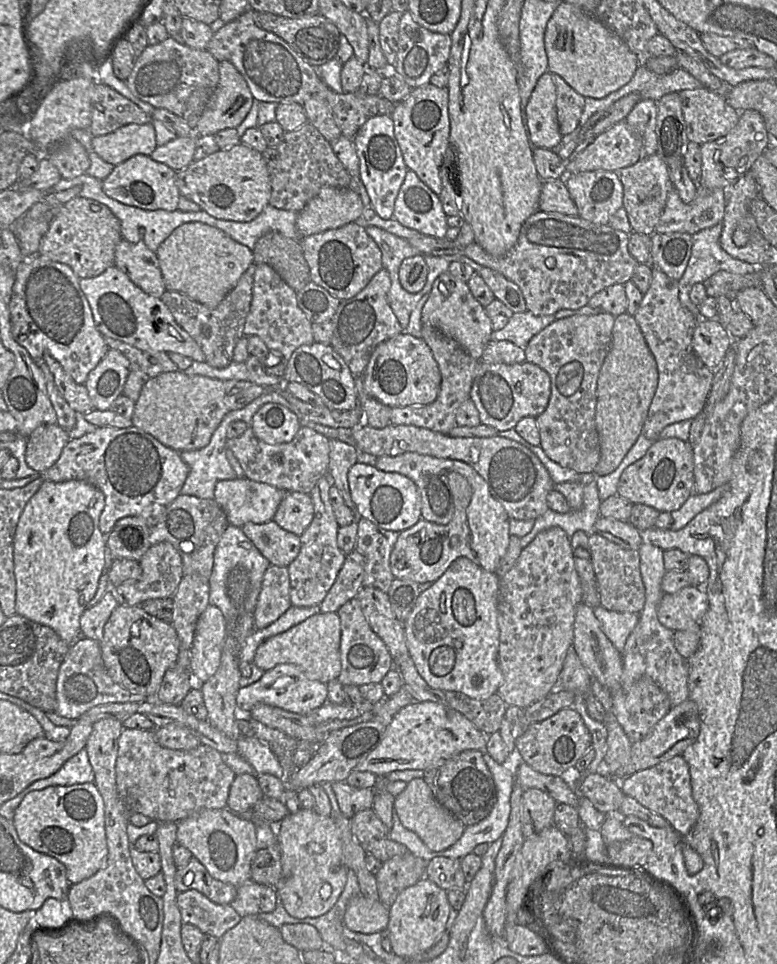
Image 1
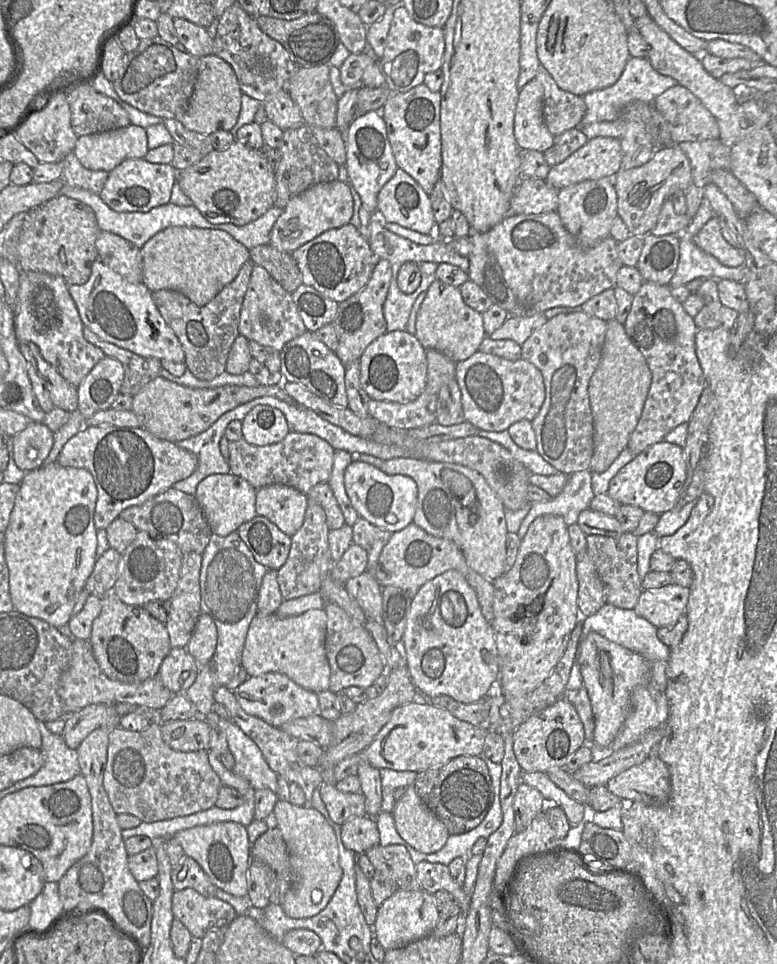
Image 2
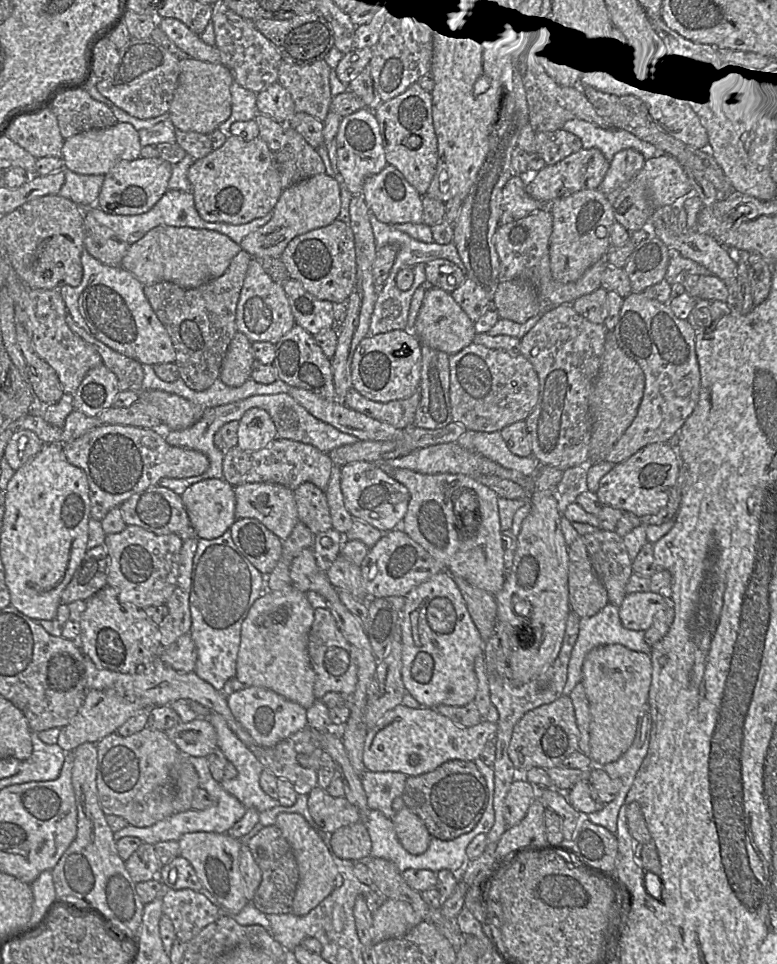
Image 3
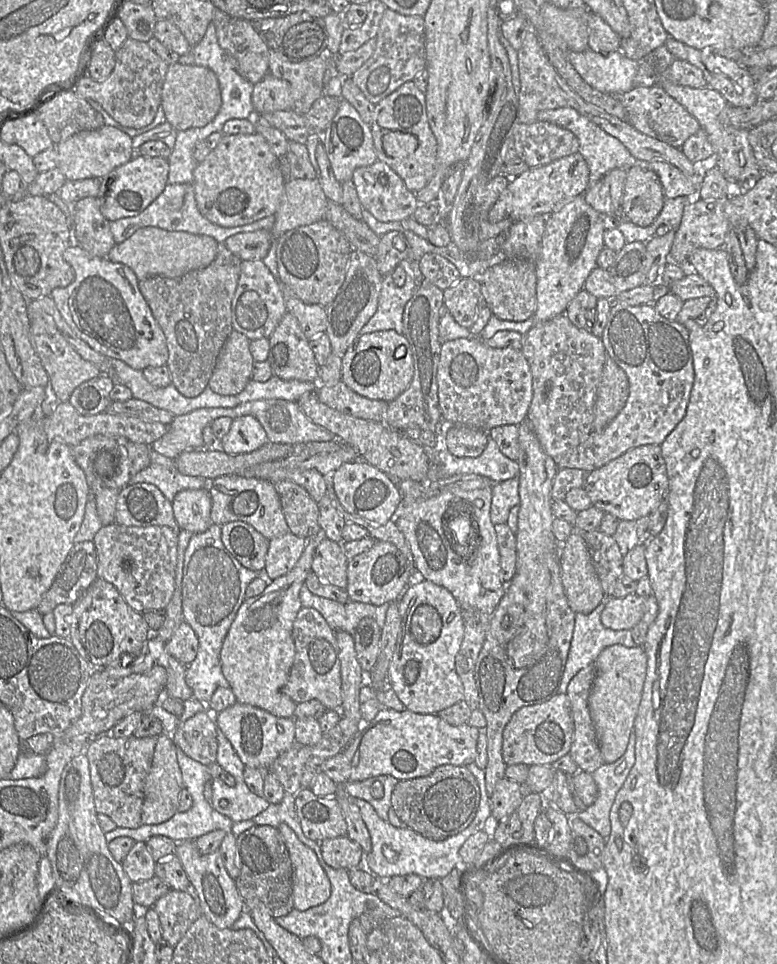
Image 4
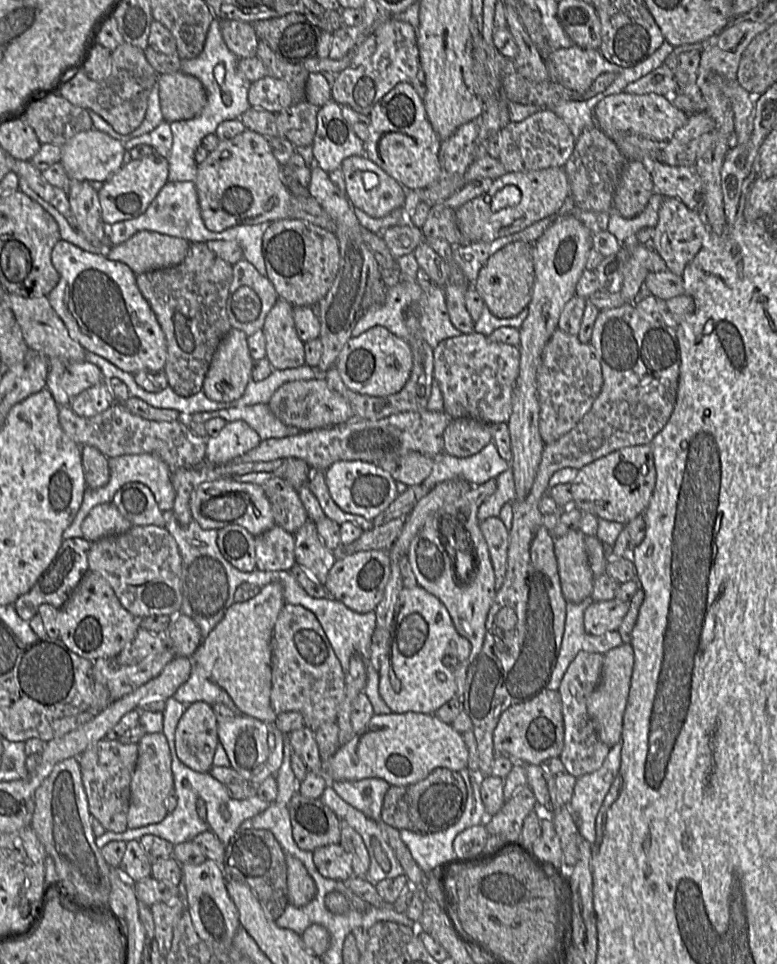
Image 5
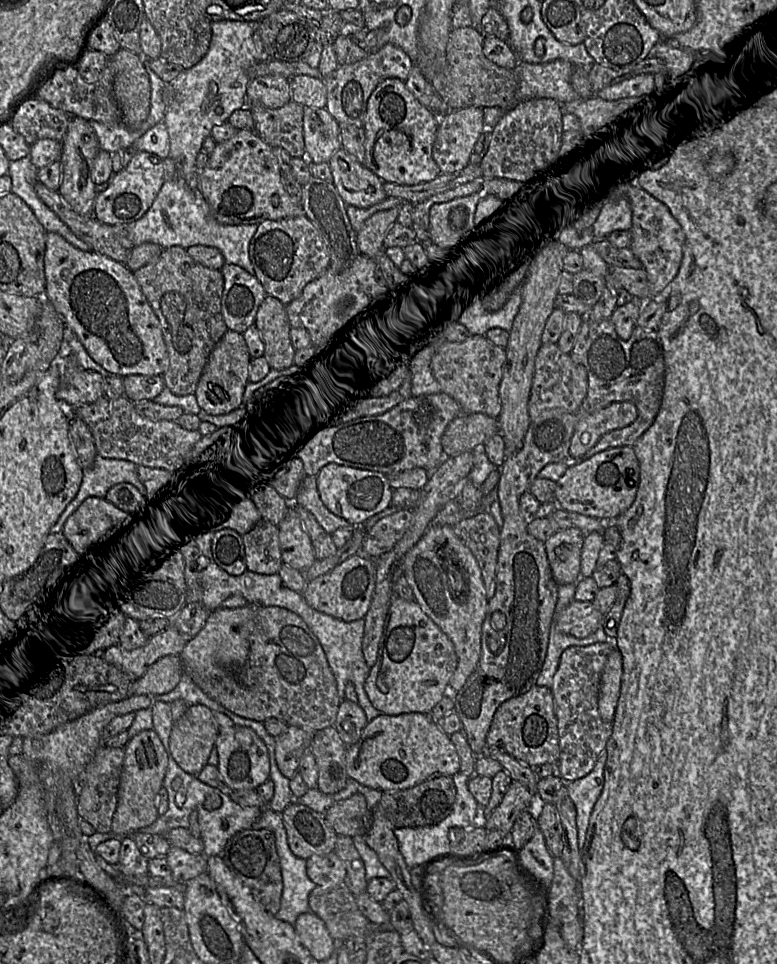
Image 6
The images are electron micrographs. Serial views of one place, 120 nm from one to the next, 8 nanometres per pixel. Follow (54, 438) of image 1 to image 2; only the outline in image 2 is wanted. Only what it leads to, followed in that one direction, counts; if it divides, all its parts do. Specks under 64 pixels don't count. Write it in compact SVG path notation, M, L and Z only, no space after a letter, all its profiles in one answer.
M32 422L11 440L17 467L23 471L32 471L41 467L49 455L54 433L42 422Z

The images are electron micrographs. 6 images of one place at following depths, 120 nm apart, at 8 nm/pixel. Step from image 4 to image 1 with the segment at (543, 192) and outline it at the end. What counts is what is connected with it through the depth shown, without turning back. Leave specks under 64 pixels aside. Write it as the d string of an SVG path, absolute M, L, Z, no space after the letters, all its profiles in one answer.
M620 121L593 141L573 160L567 160L566 176L586 171L616 171L631 166L643 158L640 137Z

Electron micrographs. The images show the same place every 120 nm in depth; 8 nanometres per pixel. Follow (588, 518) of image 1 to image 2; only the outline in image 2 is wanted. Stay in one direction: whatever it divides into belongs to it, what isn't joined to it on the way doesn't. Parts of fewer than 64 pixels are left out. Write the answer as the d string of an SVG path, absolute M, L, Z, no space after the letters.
M582 470L568 475L568 479L562 491L546 502L531 504L530 510L521 522L518 537L522 540L530 524L539 516L560 516L566 526L577 524L579 514L589 508L594 496L591 487L591 471Z

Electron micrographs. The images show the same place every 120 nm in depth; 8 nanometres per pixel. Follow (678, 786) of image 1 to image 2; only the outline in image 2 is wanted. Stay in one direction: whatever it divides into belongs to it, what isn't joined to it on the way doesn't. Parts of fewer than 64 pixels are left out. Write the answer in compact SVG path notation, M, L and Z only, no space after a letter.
M650 756L643 763L633 766L611 778L605 787L623 802L637 801L650 806L665 805L671 795L668 767L658 756Z

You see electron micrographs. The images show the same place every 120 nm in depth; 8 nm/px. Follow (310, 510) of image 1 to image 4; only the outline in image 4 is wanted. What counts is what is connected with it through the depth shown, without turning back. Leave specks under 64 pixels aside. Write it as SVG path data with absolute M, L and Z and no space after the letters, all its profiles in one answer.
M231 474L210 480L205 488L211 495L211 520L214 524L246 522L269 540L291 532L274 483L264 479Z

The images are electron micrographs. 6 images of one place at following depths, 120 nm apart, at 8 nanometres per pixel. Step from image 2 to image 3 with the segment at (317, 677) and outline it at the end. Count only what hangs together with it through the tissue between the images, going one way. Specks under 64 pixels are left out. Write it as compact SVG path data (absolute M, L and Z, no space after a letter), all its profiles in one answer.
M291 585L283 590L266 591L253 603L241 627L241 642L237 655L235 678L244 686L271 689L308 709L316 701L314 695L316 675L308 654L308 638L314 621L315 609L306 596L306 592Z

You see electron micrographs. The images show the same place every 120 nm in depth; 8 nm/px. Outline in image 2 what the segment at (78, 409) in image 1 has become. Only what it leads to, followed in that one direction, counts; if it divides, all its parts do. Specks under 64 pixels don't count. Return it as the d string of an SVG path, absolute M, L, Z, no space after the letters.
M33 342L26 344L37 363L37 372L49 392L55 408L73 412L78 408L77 388L70 385L65 378L41 356L40 350Z

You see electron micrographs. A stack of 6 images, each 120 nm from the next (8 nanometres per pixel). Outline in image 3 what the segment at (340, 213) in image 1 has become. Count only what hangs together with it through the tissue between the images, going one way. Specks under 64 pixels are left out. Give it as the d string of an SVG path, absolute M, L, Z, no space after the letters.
M325 173L310 177L284 189L273 209L272 219L248 234L239 245L253 258L280 258L293 238L331 224L338 219L340 210L341 188L337 180Z

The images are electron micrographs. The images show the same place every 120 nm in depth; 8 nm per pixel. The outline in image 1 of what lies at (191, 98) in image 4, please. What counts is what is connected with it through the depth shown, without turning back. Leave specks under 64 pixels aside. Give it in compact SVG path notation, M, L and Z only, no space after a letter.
M229 61L219 62L219 82L196 125L196 133L208 136L227 128L236 129L249 113L253 102L254 97L245 79L234 65Z

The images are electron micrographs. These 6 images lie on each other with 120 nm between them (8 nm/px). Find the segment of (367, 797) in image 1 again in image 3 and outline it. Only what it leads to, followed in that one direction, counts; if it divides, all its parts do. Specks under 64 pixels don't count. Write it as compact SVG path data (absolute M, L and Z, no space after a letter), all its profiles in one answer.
M316 786L308 794L308 809L321 834L332 834L341 827L360 821L356 806L345 797L333 797Z

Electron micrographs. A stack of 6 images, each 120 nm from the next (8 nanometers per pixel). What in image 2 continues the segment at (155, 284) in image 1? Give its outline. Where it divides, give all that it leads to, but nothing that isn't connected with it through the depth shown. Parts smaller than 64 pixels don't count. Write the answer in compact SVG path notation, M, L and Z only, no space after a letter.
M100 231L96 242L98 258L132 283L142 283L143 261L140 248L123 237Z

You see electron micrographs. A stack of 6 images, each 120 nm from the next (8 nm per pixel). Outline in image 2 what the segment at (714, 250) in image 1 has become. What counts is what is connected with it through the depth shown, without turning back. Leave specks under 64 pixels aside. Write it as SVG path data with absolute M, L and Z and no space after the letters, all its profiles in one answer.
M703 199L691 223L680 235L679 262L669 283L670 287L684 286L696 278L726 279L735 282L745 280L748 273L745 266L724 266L694 243L694 236L713 217L715 216L709 202Z

